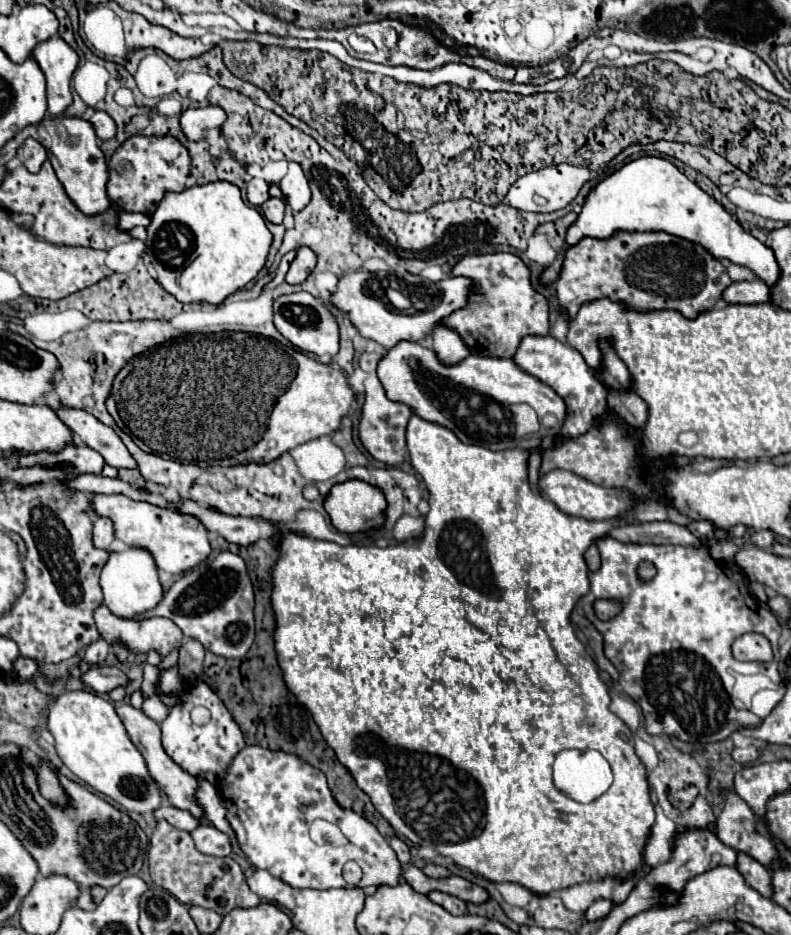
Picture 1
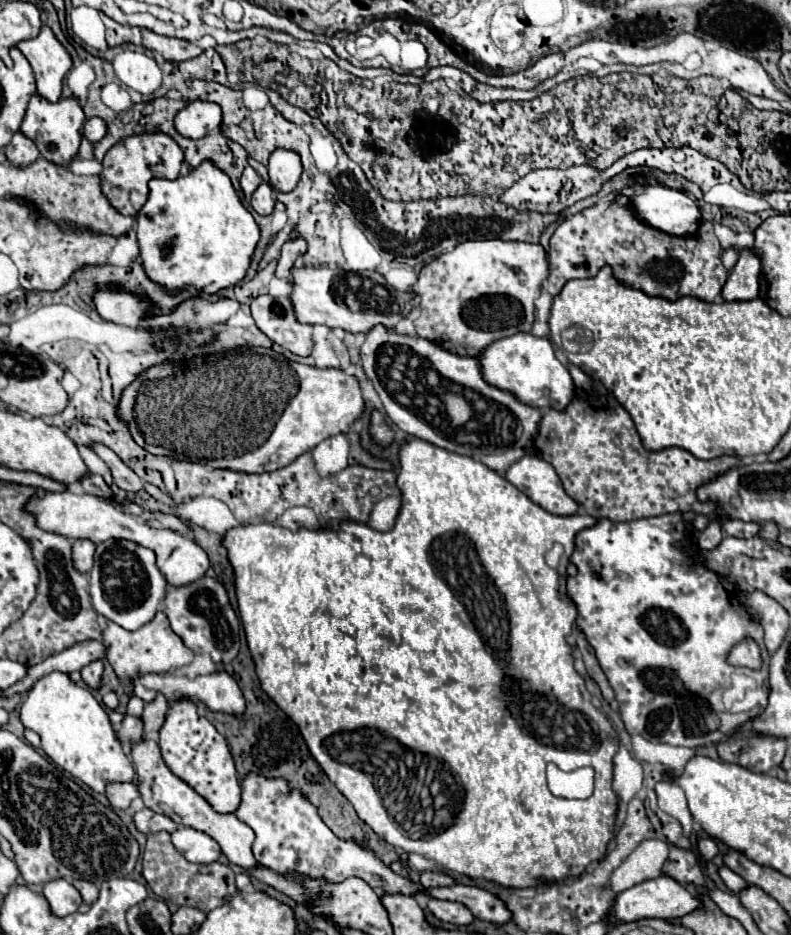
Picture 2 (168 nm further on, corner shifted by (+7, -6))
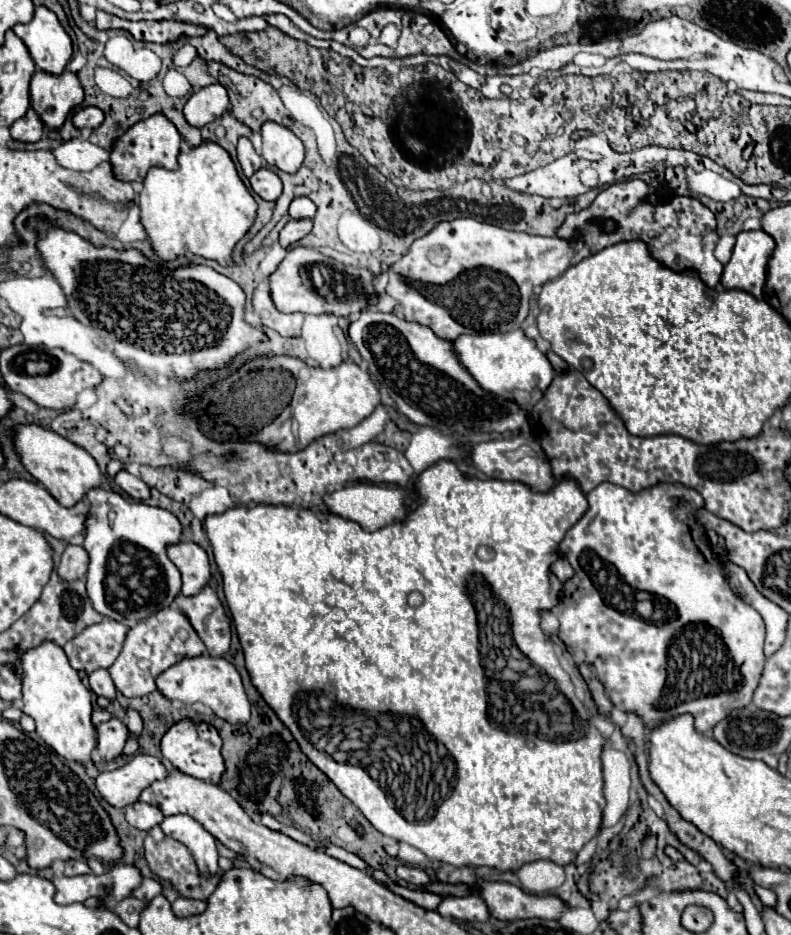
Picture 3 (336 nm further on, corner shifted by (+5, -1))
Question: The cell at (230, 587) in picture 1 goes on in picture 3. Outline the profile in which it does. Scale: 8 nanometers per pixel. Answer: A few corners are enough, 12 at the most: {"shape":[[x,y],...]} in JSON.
{"shape":[[214,588],[176,596],[210,656],[230,650],[232,620]]}

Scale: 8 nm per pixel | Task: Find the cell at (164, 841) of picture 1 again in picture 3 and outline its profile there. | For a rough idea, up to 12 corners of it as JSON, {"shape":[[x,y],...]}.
{"shape":[[160,826],[144,856],[160,880],[184,898],[206,900],[220,874],[202,876],[182,842]]}

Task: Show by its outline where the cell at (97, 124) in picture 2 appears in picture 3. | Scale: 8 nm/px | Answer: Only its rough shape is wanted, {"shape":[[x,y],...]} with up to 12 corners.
{"shape":[[94,106],[74,114],[76,128],[96,128],[104,122],[104,112]]}

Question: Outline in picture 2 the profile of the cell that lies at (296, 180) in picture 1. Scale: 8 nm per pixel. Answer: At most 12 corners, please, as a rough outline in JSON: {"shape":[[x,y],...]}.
{"shape":[[274,149],[268,159],[270,183],[292,191],[302,175],[300,155]]}

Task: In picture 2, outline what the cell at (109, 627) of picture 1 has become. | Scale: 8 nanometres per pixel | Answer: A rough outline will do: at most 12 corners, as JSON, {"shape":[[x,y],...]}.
{"shape":[[160,609],[136,631],[108,623],[108,663],[120,681],[166,673],[194,653]]}

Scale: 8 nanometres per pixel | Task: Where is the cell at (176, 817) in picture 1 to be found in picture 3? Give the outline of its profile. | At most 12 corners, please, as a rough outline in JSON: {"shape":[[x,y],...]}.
{"shape":[[144,802],[126,808],[126,820],[150,830],[164,820],[160,808]]}

